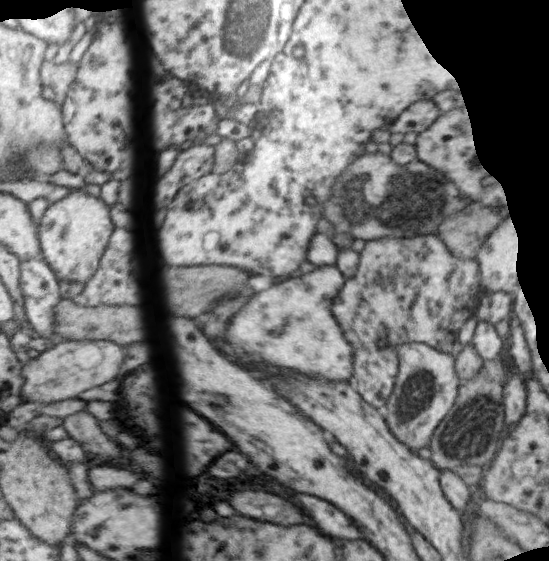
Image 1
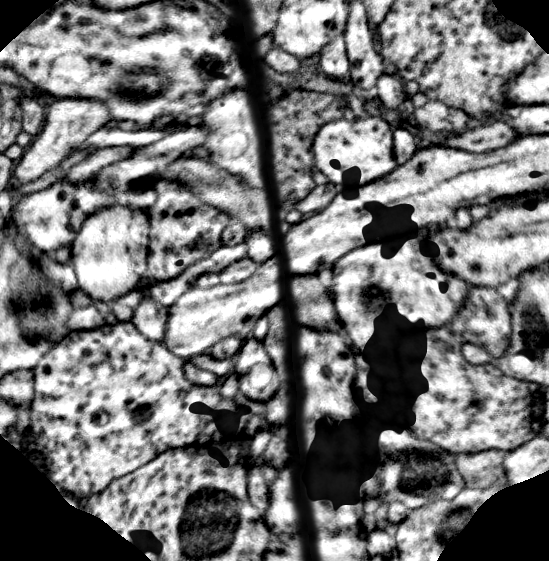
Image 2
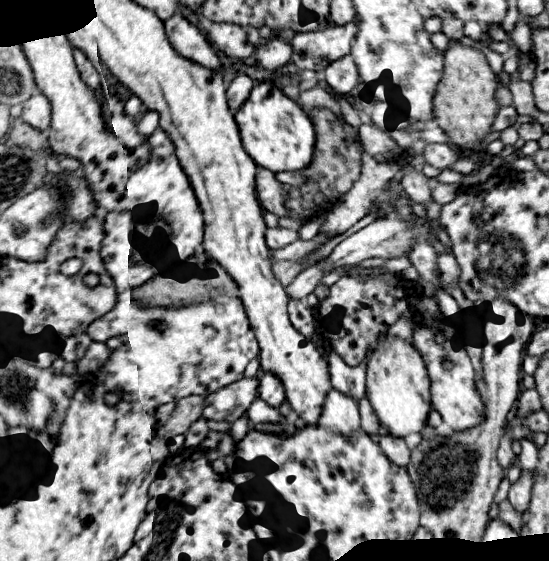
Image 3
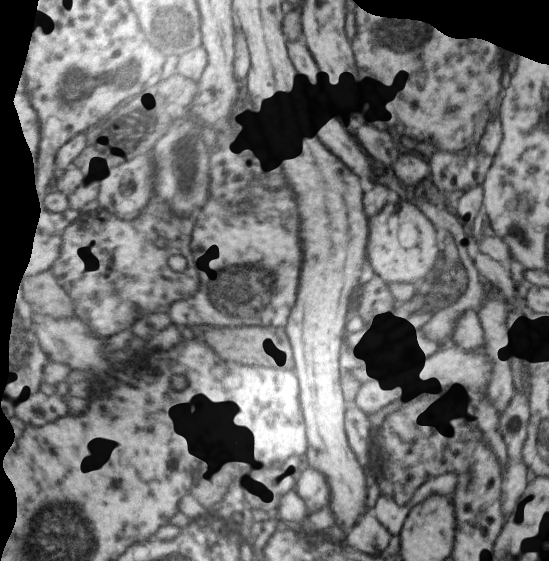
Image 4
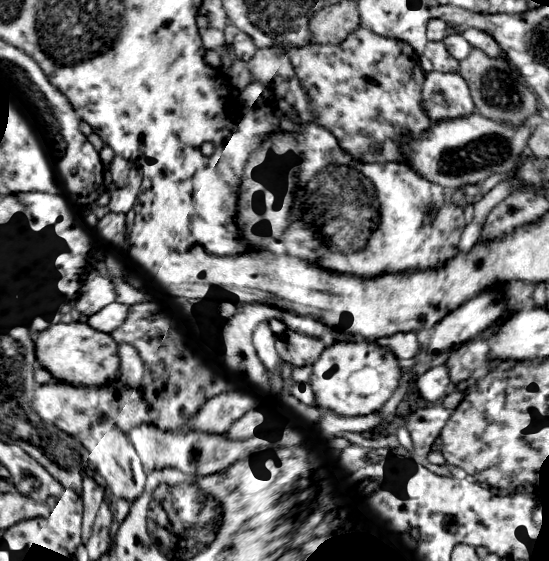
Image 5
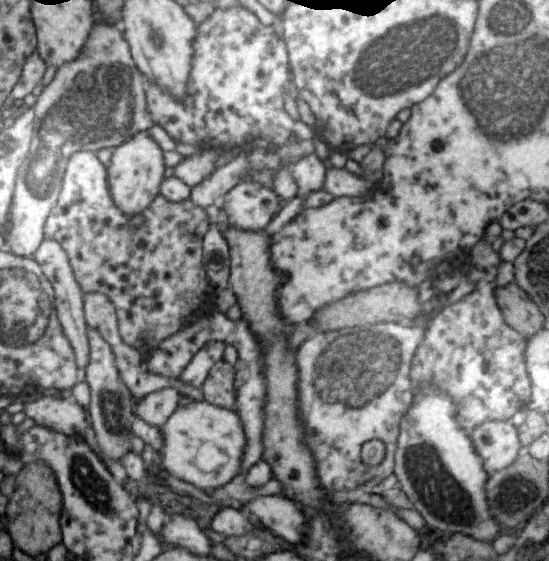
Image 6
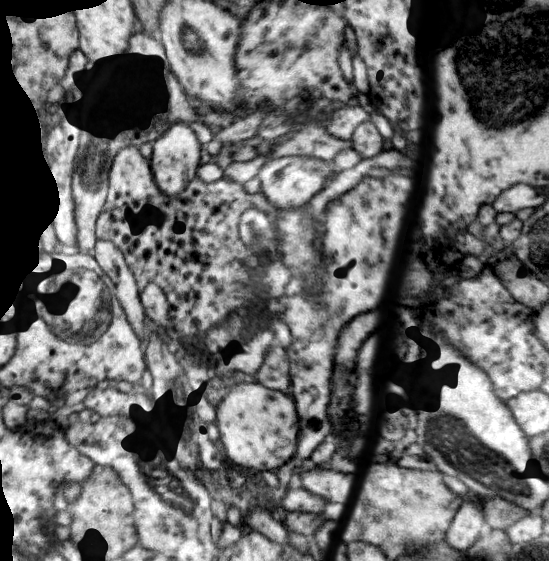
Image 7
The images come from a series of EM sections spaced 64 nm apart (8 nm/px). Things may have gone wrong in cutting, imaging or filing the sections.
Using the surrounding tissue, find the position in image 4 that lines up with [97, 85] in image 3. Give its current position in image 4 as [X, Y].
[246, 69]

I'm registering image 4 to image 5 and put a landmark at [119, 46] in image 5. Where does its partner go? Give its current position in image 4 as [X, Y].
[82, 495]

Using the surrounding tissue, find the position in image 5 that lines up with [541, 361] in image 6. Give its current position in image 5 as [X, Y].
[382, 23]

